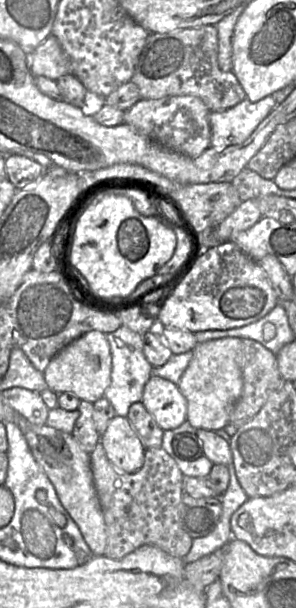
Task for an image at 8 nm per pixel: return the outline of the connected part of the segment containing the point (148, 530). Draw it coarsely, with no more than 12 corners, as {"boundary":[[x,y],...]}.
{"boundary":[[100,441],[90,463],[106,557],[142,545],[178,558],[184,475],[162,447],[135,473]]}

